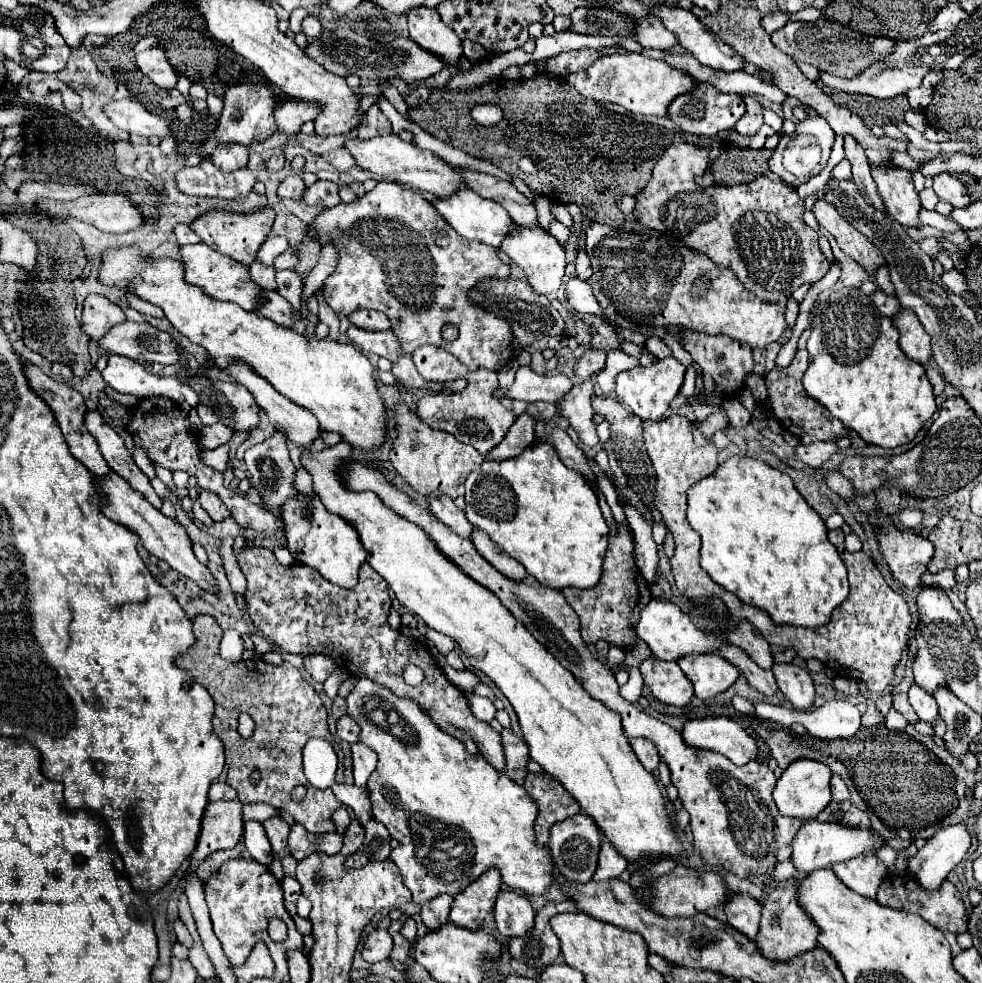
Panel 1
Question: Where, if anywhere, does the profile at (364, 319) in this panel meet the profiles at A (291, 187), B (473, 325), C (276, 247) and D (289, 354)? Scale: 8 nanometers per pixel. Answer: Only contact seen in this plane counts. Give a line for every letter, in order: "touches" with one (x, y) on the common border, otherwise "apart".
A: apart
B: touches (376, 310)
C: apart
D: apart

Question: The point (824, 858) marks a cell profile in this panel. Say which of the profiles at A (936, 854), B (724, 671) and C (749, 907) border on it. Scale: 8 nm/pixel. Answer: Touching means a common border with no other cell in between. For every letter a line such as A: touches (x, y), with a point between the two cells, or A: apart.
A: apart
B: apart
C: apart

